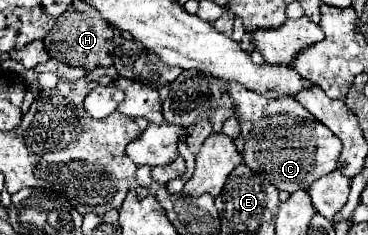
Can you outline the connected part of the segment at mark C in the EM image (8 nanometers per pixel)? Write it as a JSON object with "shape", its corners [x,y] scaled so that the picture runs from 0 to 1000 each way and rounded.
{"shape":[[[639,349],[622,357],[622,417],[633,426],[655,570],[666,587],[666,706],[715,740],[742,791],[785,826],[840,809],[856,766],[910,723],[927,647],[921,587],[889,536],[867,528],[867,511],[856,511],[856,494],[845,494],[813,434],[796,417],[736,426]]]}

